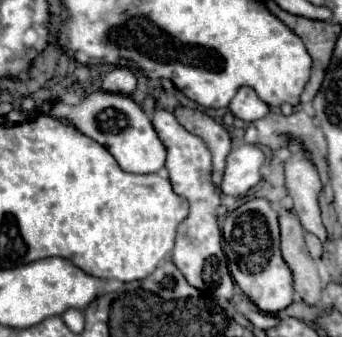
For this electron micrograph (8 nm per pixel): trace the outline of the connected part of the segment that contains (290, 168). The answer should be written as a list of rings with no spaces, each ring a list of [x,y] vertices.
[[[290,143],[292,159],[286,161],[286,187],[294,199],[294,211],[302,221],[304,231],[326,241],[326,229],[320,221],[318,193],[322,189],[314,165],[304,157],[298,143]]]

